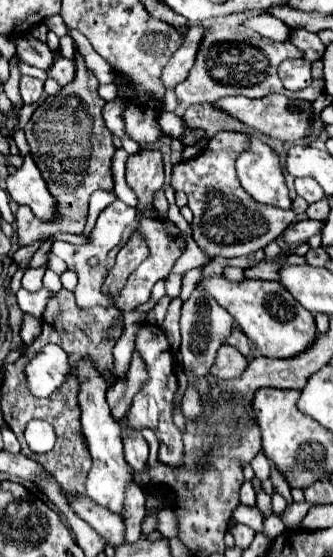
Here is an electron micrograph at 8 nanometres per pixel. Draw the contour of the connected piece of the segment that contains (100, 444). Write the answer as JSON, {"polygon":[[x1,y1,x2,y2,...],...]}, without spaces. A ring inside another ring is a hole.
{"polygon":[[81,360,77,368,71,368,73,376,77,376,81,388,77,394,79,408,81,408,81,426,83,434,87,438,93,466,89,470,87,482,85,482,85,494,99,506,109,508,115,514,123,512,123,496,125,488,133,484,133,468,125,462,123,458,123,442,121,442,121,428,117,422,113,422,109,406,105,402,105,392,107,392,107,382,103,380,101,372,97,372,95,364,89,360]]}

